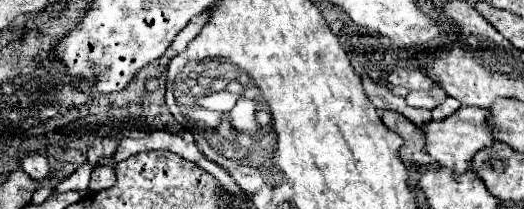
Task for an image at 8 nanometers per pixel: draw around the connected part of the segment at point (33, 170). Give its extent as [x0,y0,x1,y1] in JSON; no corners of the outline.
[22,154,50,180]

